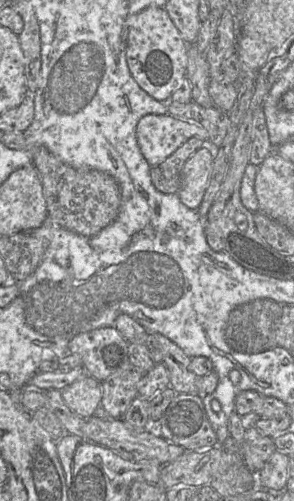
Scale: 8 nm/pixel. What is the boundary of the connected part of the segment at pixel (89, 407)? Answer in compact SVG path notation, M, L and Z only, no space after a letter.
M85 376L61 390L66 405L83 419L97 414L101 405L102 382Z

